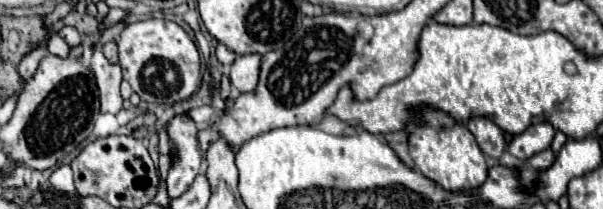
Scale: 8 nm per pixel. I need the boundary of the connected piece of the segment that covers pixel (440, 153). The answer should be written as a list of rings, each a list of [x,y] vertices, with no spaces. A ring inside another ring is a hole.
[[[424,108],[424,122],[408,138],[408,154],[426,178],[448,192],[470,192],[480,188],[488,178],[488,162],[474,136],[444,112]]]

